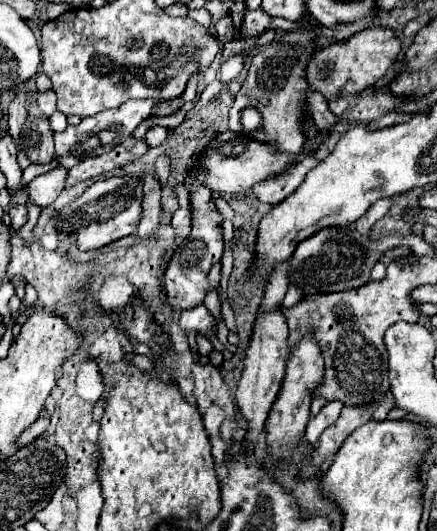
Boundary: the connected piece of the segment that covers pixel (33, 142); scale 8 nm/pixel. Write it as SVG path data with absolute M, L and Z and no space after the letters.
M30 114L22 126L20 132L20 144L18 148L26 152L26 156L36 162L48 162L54 154L54 140L52 140L52 128L48 118L40 118L36 114Z

